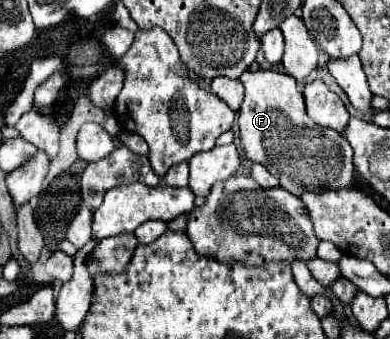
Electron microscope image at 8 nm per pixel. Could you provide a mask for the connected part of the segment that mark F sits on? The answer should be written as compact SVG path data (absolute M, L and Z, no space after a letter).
M247 70L239 80L245 86L245 98L239 106L237 124L239 140L249 162L265 166L271 174L275 170L281 186L295 196L301 196L305 190L351 188L355 166L347 138L309 120L303 92L293 76L277 70Z

